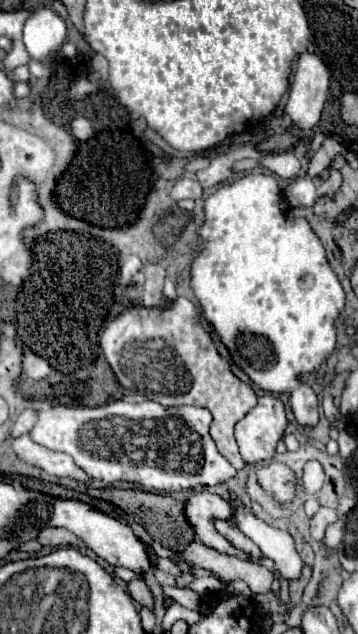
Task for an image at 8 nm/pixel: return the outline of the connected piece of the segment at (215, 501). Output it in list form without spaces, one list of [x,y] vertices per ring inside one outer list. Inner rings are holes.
[[[201,491],[197,495],[193,495],[187,503],[185,503],[185,511],[189,517],[189,523],[195,529],[195,535],[201,543],[205,543],[207,547],[213,547],[215,551],[221,551],[223,555],[237,555],[239,559],[245,561],[253,561],[259,563],[263,567],[273,569],[275,563],[267,557],[255,557],[255,555],[245,555],[245,551],[241,551],[239,547],[233,547],[233,543],[229,543],[215,527],[213,527],[213,519],[225,519],[231,527],[235,527],[233,523],[233,515],[229,515],[229,503],[225,503],[225,499],[221,499],[219,495]]]

